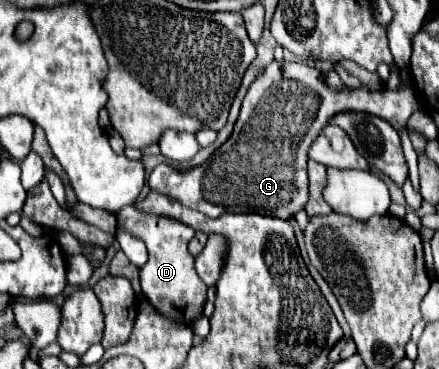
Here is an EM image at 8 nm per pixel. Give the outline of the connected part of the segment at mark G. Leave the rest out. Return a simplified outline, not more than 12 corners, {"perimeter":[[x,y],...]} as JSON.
{"perimeter":[[272,61],[230,139],[148,181],[210,217],[292,219],[308,151],[338,113],[406,129],[414,87],[338,93]]}

